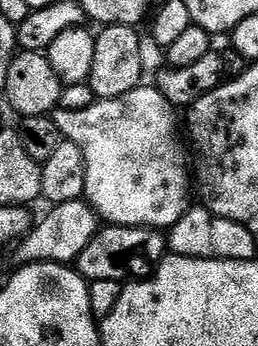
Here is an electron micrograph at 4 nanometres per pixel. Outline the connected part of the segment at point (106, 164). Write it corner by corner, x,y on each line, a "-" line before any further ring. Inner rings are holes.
137,87
109,101
98,99
82,111
57,108
52,115
61,136
82,151
86,161
85,200
107,224
169,229
190,207
188,157
174,119
174,107
155,87

